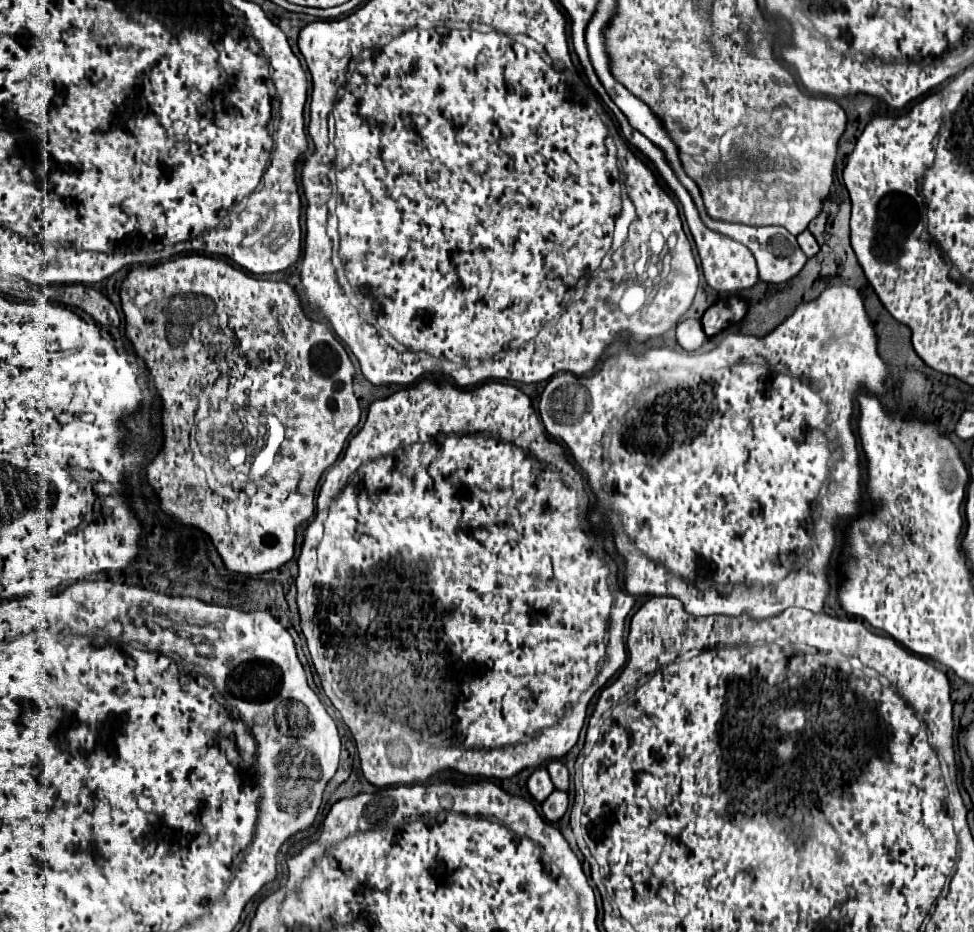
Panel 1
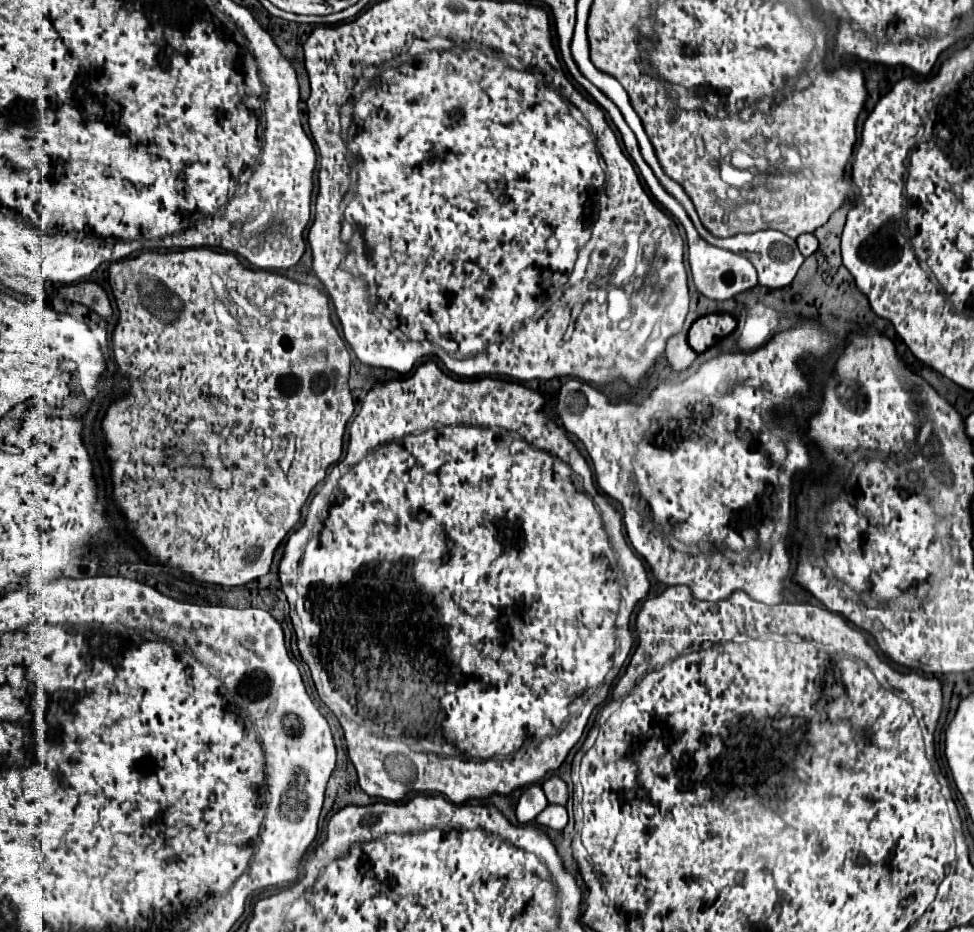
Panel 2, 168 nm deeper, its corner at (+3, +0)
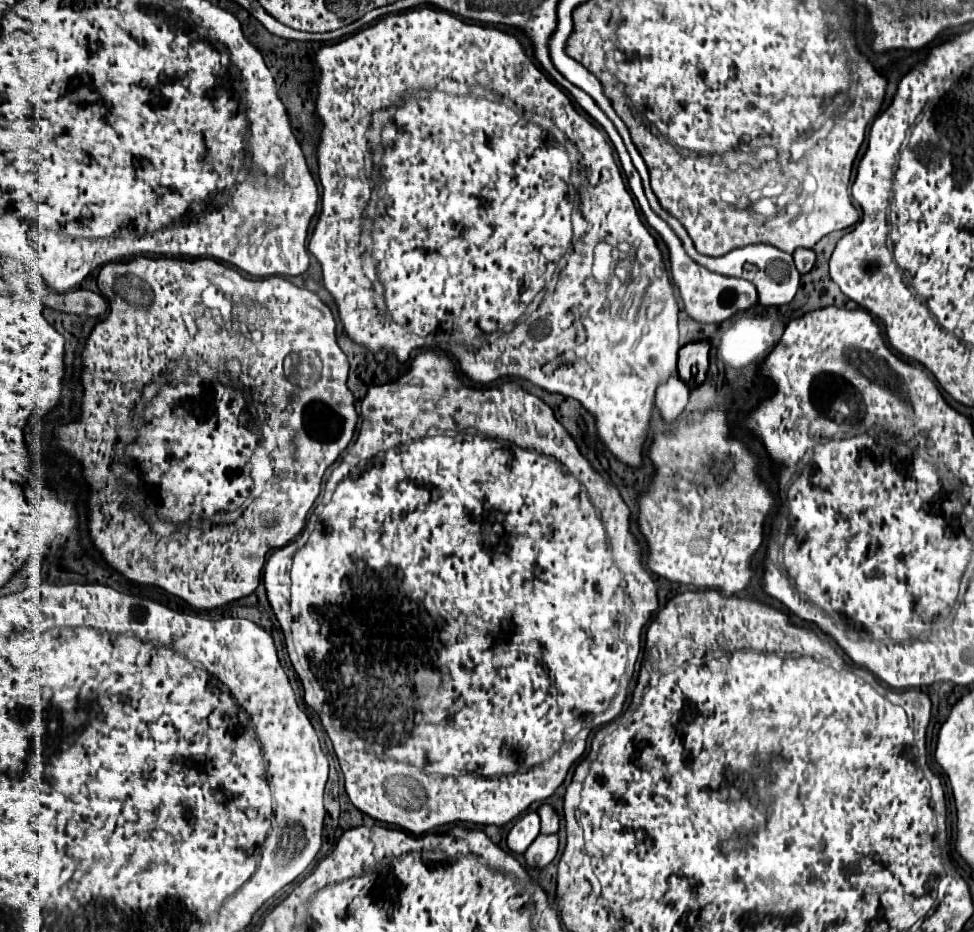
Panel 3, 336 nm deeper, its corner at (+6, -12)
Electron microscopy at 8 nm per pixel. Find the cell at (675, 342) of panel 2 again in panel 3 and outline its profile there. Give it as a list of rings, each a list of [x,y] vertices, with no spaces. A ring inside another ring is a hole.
[[[671,376],[671,380],[667,380],[667,384],[657,388],[657,408],[661,410],[661,418],[667,424],[673,424],[681,412],[685,410],[689,400],[689,386],[683,384],[683,380],[679,380],[679,376]]]

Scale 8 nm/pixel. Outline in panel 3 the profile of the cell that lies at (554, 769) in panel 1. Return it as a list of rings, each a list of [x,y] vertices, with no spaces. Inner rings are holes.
[[[543,804],[543,806],[539,806],[537,814],[541,818],[541,834],[557,834],[557,830],[559,830],[559,816],[557,816],[557,812],[551,806]]]

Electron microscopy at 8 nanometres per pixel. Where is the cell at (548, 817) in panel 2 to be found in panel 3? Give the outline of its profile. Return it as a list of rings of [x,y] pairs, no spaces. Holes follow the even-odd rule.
[[[537,836],[535,842],[525,852],[525,862],[531,868],[545,868],[557,854],[557,836]]]

